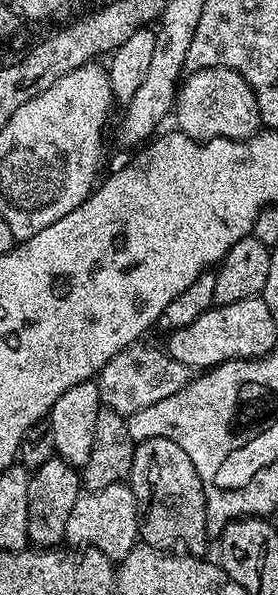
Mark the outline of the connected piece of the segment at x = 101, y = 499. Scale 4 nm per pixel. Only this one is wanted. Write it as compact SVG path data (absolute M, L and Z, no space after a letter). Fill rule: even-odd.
M129 484L104 487L100 491L83 492L72 506L72 515L68 515L65 544L70 547L93 547L99 549L104 556L117 563L126 558L128 551L134 549L138 535L138 508L136 495L132 495Z

